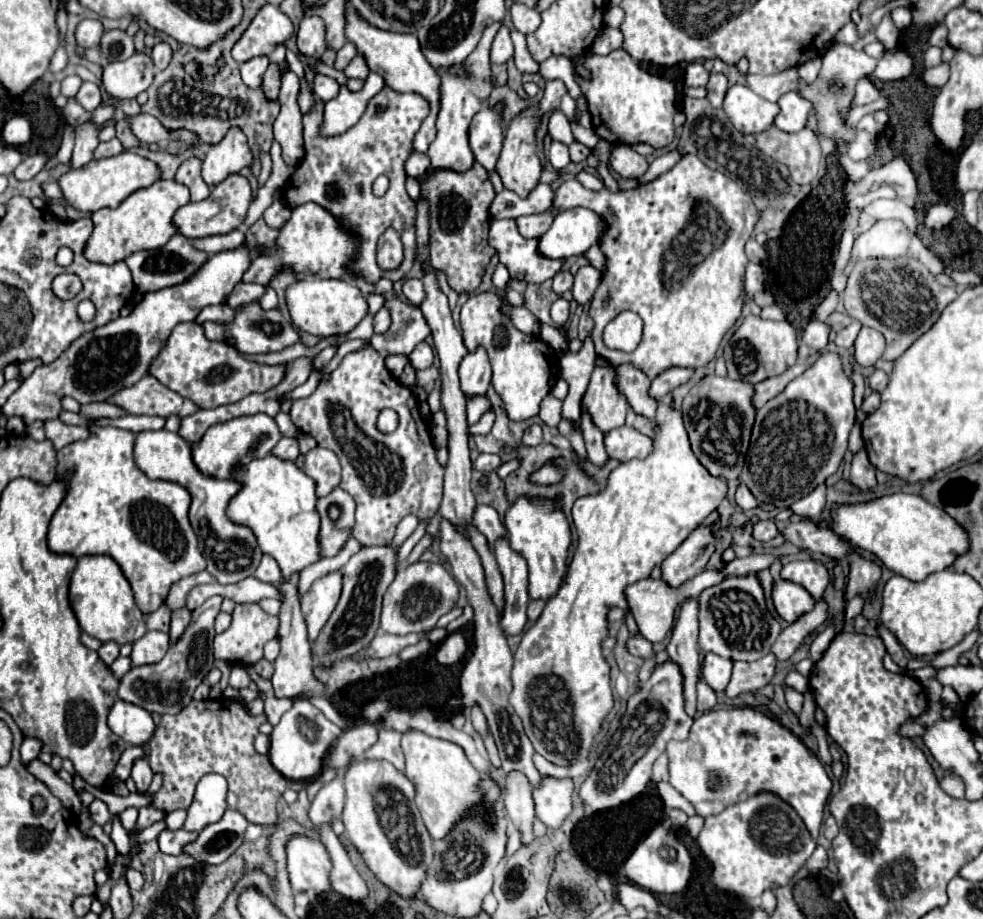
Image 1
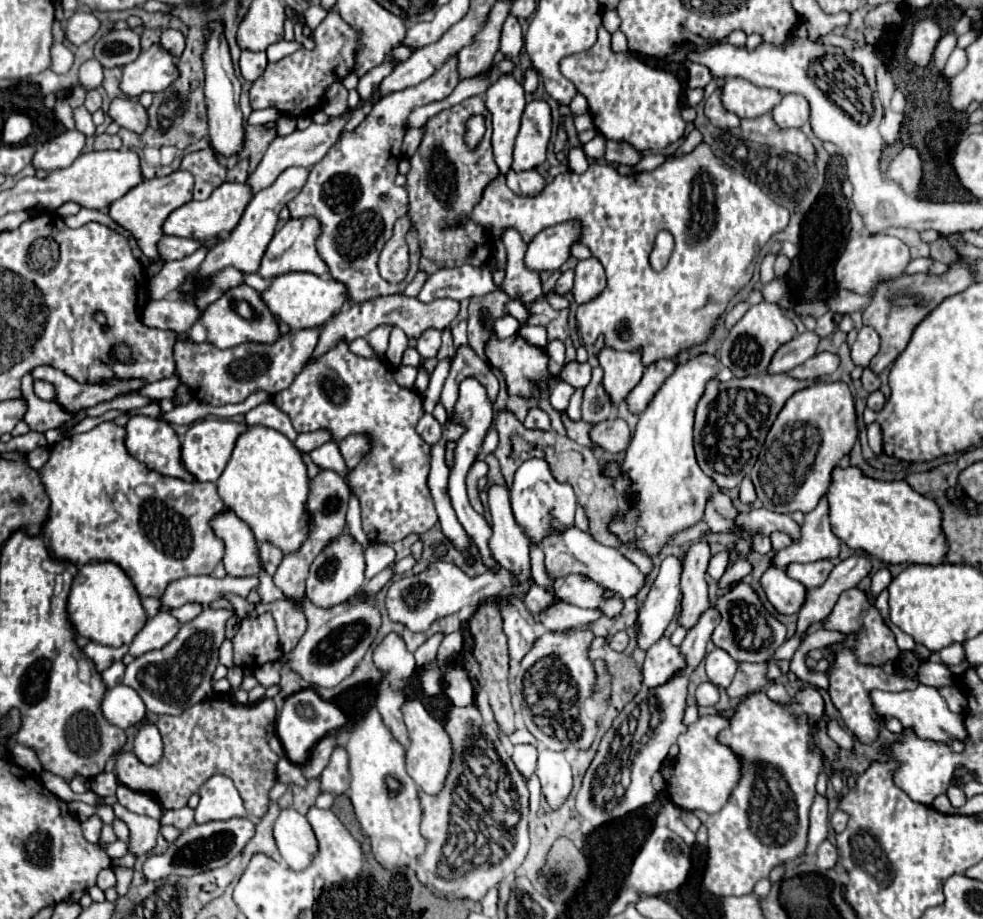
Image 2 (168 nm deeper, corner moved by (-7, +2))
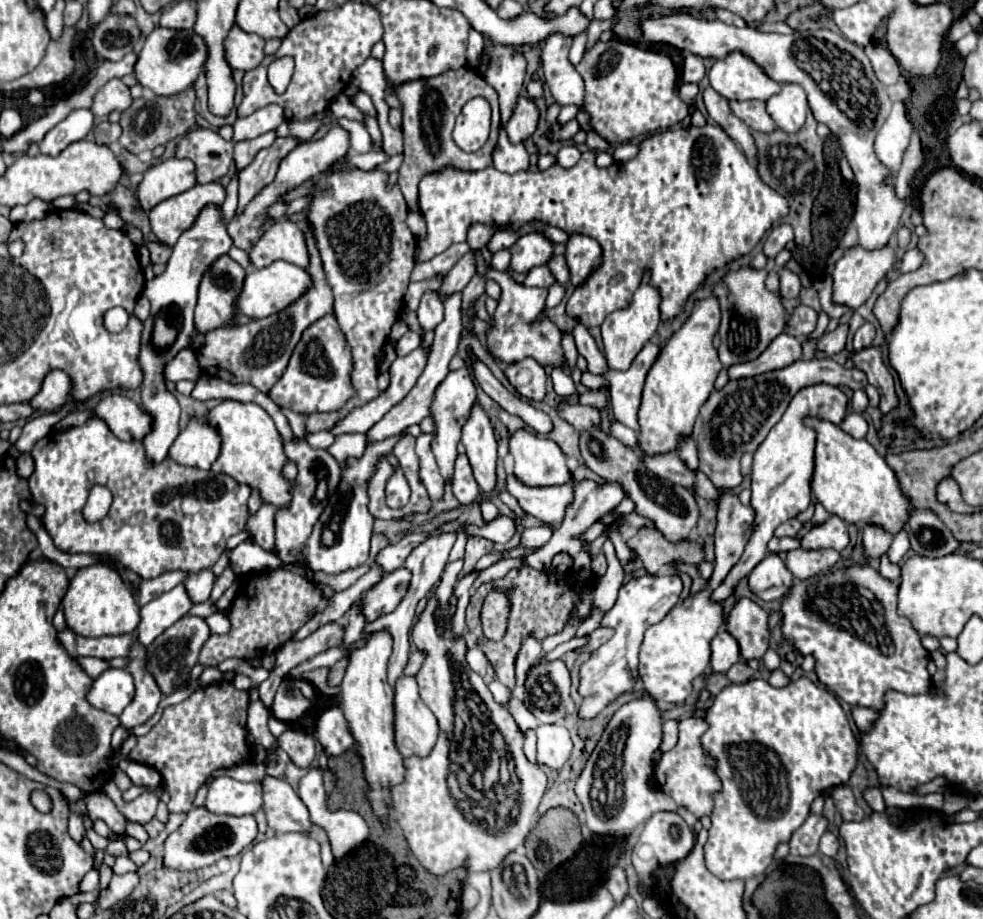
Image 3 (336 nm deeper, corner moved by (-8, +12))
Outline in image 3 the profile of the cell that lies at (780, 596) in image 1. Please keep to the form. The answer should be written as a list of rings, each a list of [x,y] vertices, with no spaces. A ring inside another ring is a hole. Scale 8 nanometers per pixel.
[[[770,553],[766,559],[762,559],[748,575],[748,585],[752,593],[762,601],[782,599],[784,591],[788,591],[792,583],[794,575],[786,569],[784,561],[776,553]]]

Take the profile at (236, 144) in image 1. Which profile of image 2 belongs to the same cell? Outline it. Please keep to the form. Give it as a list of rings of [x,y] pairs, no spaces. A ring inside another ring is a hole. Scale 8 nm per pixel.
[[[213,23],[213,33],[211,39],[207,41],[207,49],[203,53],[203,63],[205,63],[205,97],[207,97],[207,107],[209,107],[209,137],[211,137],[211,147],[223,155],[223,157],[233,157],[243,151],[243,137],[245,137],[245,119],[239,109],[239,93],[241,93],[241,83],[233,73],[233,63],[229,55],[227,41],[223,41],[223,29],[219,23]]]

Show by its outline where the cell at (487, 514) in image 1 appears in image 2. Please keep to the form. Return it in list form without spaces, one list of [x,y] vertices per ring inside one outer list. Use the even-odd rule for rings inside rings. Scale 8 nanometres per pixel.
[[[475,461],[469,469],[469,475],[467,475],[467,493],[469,493],[469,501],[473,505],[473,509],[477,513],[483,513],[483,503],[479,499],[479,491],[477,491],[477,481],[481,477],[485,477],[489,473],[489,465],[485,461]]]

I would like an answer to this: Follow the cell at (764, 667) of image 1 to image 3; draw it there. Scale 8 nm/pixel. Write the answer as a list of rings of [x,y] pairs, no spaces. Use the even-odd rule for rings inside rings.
[[[740,659],[736,665],[732,665],[728,671],[726,671],[726,677],[732,681],[732,683],[746,683],[748,679],[752,679],[754,671],[744,663],[744,659]]]

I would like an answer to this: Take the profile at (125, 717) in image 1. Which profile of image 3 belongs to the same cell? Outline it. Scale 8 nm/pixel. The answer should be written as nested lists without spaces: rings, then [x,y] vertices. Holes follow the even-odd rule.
[[[108,667],[104,673],[100,673],[94,679],[86,699],[96,709],[120,715],[126,709],[126,705],[132,701],[132,695],[134,695],[132,675],[128,675],[128,671],[124,669]]]

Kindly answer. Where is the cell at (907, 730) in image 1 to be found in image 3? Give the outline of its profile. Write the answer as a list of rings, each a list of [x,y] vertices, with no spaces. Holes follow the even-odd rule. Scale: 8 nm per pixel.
[[[854,707],[852,709],[852,717],[854,717],[854,723],[860,731],[868,731],[872,727],[872,723],[876,721],[876,715],[878,711],[874,709],[868,709],[868,707]]]

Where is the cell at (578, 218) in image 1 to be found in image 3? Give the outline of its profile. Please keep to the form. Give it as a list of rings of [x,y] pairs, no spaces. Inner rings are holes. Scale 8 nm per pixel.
[[[530,233],[510,247],[510,255],[510,269],[516,273],[528,273],[532,267],[544,265],[552,257],[552,241],[540,233]]]

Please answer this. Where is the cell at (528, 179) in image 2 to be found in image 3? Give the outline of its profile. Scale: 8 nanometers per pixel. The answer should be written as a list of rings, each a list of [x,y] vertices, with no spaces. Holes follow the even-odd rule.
[[[500,125],[500,133],[498,133],[498,145],[492,153],[492,165],[504,173],[516,173],[516,171],[528,169],[528,153],[526,153],[524,145],[522,143],[512,145],[508,141],[502,125]]]

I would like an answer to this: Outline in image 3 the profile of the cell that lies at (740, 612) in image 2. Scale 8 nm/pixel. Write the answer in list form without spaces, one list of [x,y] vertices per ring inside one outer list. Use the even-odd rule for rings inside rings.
[[[740,599],[728,615],[728,633],[738,641],[744,659],[762,659],[768,649],[768,613],[750,599]]]

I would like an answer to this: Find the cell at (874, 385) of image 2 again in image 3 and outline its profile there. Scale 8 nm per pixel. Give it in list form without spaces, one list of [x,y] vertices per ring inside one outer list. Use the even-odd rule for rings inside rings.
[[[811,359],[796,361],[780,371],[772,371],[772,373],[764,373],[758,375],[756,379],[740,379],[740,381],[730,381],[722,391],[714,391],[708,401],[702,405],[696,425],[694,425],[694,441],[696,441],[696,449],[698,449],[698,459],[700,459],[700,471],[704,471],[708,475],[708,479],[718,487],[718,489],[734,489],[742,483],[742,473],[740,473],[740,457],[742,453],[754,453],[756,447],[766,439],[766,435],[770,433],[770,429],[780,421],[782,413],[786,411],[790,399],[808,385],[818,385],[818,383],[828,383],[834,387],[848,387],[852,391],[856,389],[864,389],[868,385],[866,375],[860,369],[844,369],[842,365],[838,365],[832,359]]]

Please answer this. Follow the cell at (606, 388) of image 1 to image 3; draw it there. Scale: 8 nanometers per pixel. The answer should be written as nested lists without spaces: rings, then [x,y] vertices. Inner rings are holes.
[[[646,281],[640,283],[640,287],[634,291],[632,303],[626,309],[618,309],[606,317],[602,323],[602,339],[604,339],[604,357],[608,361],[610,369],[624,371],[630,367],[632,359],[636,357],[636,351],[650,341],[650,337],[656,333],[656,327],[660,323],[660,291]]]

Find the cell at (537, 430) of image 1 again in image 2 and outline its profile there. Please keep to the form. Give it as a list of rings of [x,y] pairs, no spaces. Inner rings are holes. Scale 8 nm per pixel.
[[[531,409],[525,417],[525,423],[523,423],[527,429],[539,429],[539,431],[549,431],[551,429],[551,419],[545,411],[541,409]]]

